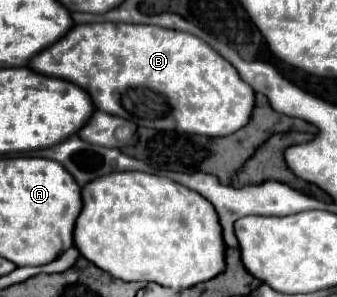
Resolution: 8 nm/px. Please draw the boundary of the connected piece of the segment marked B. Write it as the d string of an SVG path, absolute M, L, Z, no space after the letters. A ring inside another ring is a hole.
M86 23L74 25L68 35L58 43L40 51L28 67L42 71L42 75L54 75L70 83L78 83L94 101L98 111L130 119L136 125L152 127L160 131L178 131L204 137L222 137L232 135L242 129L254 109L254 91L246 85L236 73L236 69L220 57L210 45L202 39L164 29L158 25L126 25L126 23Z

